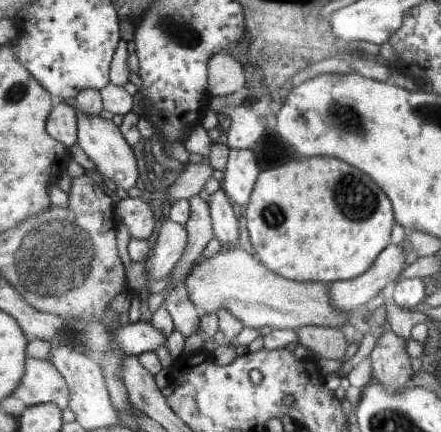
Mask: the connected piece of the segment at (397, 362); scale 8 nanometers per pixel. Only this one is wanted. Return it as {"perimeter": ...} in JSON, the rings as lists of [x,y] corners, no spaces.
{"perimeter":[[[393,331],[385,333],[376,343],[375,348],[371,351],[371,363],[373,376],[379,384],[385,389],[395,387],[395,391],[403,390],[408,386],[414,372],[412,371],[409,351],[407,351],[409,341],[401,340]]]}

